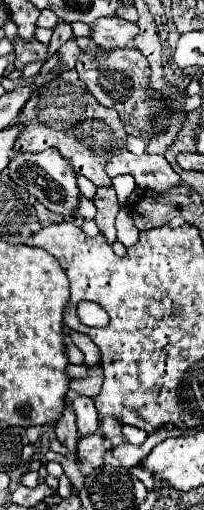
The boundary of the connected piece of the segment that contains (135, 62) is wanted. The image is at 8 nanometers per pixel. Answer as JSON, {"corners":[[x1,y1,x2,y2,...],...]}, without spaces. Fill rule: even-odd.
{"corners":[[137,49,109,51,107,59,91,59,91,55,83,53,77,61,75,71,79,73,79,79,87,85,91,95,101,105,111,107,119,113,127,135,149,141,161,135,169,127,171,117,175,117,173,101,149,87,151,69,149,69,149,63,145,61,145,55,139,53]]}

